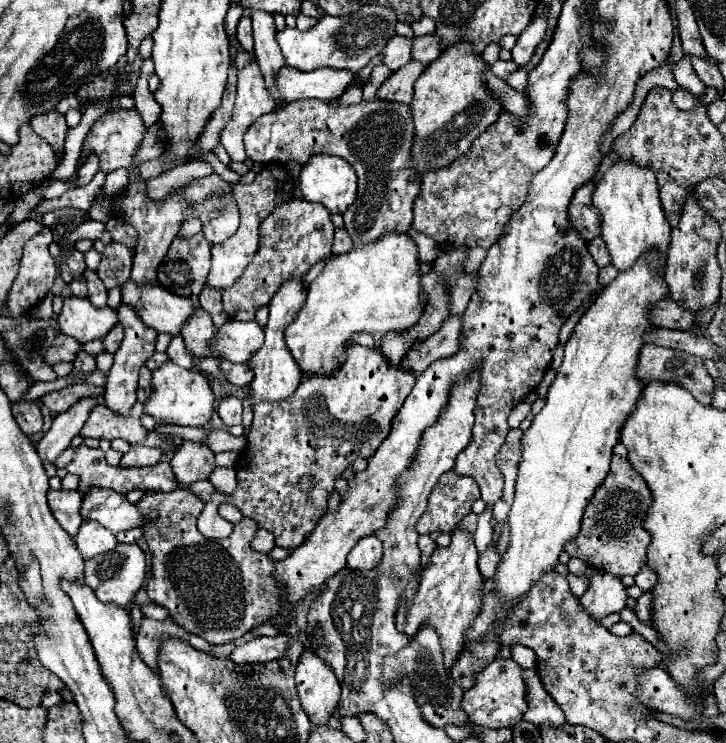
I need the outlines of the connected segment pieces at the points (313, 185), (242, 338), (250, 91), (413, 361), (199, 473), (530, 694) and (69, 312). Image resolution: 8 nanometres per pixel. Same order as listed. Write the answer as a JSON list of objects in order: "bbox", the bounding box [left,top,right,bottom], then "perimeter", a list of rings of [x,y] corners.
[{"bbox":[300,155,356,213],"perimeter":[[[312,155],[312,159],[302,167],[300,183],[304,199],[322,203],[330,213],[344,213],[356,199],[356,173],[348,167],[348,161],[338,155]]]},{"bbox":[212,319,262,363],"perimeter":[[[228,319],[212,339],[214,355],[228,357],[234,363],[246,363],[260,349],[262,325],[254,321]]]},{"bbox":[222,61,276,162],"perimeter":[[[252,61],[248,67],[238,71],[238,95],[230,121],[222,129],[222,145],[233,162],[244,162],[242,135],[246,129],[264,113],[274,111],[276,103],[268,95],[264,77]]]},{"bbox":[402,317,462,373],"perimeter":[[[448,317],[434,335],[424,339],[424,343],[416,343],[416,347],[412,347],[412,351],[408,351],[408,355],[402,359],[404,367],[410,367],[414,373],[422,373],[432,361],[454,355],[460,349],[462,339],[460,319],[462,317]]]},{"bbox":[170,441,214,487],"perimeter":[[[184,441],[182,447],[174,453],[172,461],[170,461],[176,479],[180,485],[188,487],[188,483],[200,481],[200,479],[208,479],[214,465],[214,453],[204,447],[204,443],[196,443],[196,441]]]},{"bbox":[524,669,566,727],"perimeter":[[[526,669],[524,679],[528,687],[526,691],[528,711],[524,713],[524,721],[534,723],[538,727],[544,723],[550,723],[552,727],[564,727],[566,725],[564,711],[560,711],[558,703],[554,703],[554,699],[544,691],[536,669]]]},{"bbox":[58,297,118,343],"perimeter":[[[66,297],[58,327],[64,335],[74,337],[80,343],[88,343],[92,339],[104,339],[104,335],[118,323],[116,311],[110,307],[98,309],[88,299]]]}]

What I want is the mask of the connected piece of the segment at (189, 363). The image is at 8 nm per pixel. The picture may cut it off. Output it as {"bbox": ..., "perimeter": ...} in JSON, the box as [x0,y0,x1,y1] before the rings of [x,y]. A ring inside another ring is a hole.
{"bbox":[166,335,194,367],"perimeter":[[[180,335],[172,337],[172,341],[170,341],[168,349],[166,349],[166,355],[168,355],[170,361],[174,361],[174,363],[180,365],[180,367],[194,367],[194,361],[192,361],[192,357],[188,355],[188,351],[186,351],[184,341],[182,341]]]}

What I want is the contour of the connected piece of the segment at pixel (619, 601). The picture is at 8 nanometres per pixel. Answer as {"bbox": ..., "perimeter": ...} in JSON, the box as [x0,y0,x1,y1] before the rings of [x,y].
{"bbox":[580,573,628,621],"perimeter":[[[598,573],[590,581],[588,591],[580,597],[580,603],[588,615],[600,621],[610,613],[622,611],[626,607],[626,599],[628,599],[628,591],[618,577],[610,573]]]}

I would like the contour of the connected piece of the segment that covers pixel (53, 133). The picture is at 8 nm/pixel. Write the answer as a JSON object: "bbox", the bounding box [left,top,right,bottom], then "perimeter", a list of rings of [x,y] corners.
{"bbox":[30,111,68,153],"perimeter":[[[50,111],[46,115],[38,115],[30,121],[32,129],[42,137],[46,139],[58,153],[64,151],[64,137],[66,137],[66,131],[68,131],[68,125],[64,121],[64,115],[56,113],[56,111]]]}

